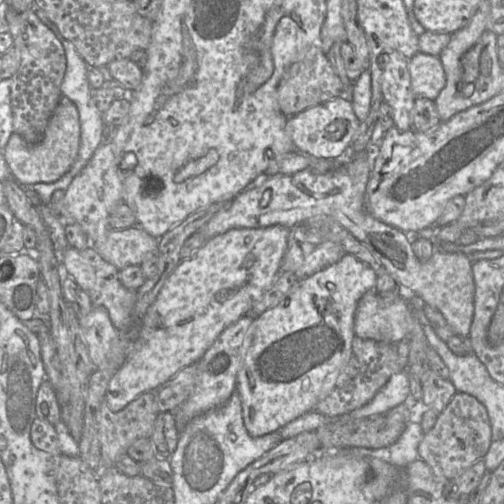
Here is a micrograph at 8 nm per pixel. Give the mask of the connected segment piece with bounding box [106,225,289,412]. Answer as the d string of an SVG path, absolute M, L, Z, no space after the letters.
M280 225L264 228L234 228L223 234L219 234L210 239L207 239L207 241L190 257L181 260L181 262L164 283L155 301L151 304L144 317L138 323L137 338L130 345L130 353L128 354L124 364L114 374L108 384L106 402L109 408L113 412L122 410L140 394L147 391L154 391L158 386L174 376L182 368L198 362L202 355L209 349L217 337L228 326L238 321L241 317L248 315L255 302L257 302L262 297L264 292L273 284L281 272L282 260L287 249L288 234L289 229Z

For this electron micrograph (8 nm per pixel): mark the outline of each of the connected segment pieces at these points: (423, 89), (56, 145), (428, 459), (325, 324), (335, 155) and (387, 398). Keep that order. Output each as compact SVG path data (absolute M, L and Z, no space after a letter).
M418 52L409 59L411 86L416 97L435 101L446 85L446 76L441 60Z
M62 95L41 141L27 143L19 134L12 133L3 151L12 177L22 186L50 183L61 178L76 160L80 146L80 122L76 105Z
M457 392L439 414L432 429L423 435L418 454L436 477L449 481L483 459L490 443L491 425L486 408L475 397Z
M344 253L341 259L335 264L322 269L311 276L299 279L278 304L254 318L243 342L244 359L238 371L236 382L236 391L239 393L242 403L244 425L251 437L260 437L274 431L279 431L281 427L292 420L307 412L313 411L317 403L330 393L351 355L352 342L356 336L354 331L354 317L357 304L365 293L374 289L376 279L377 275L369 265L353 255Z
M337 97L288 117L285 130L298 152L316 158L342 159L347 156L359 125L351 100Z
M405 371L393 374L367 404L341 417L348 417L349 419L368 418L384 414L403 402L412 402L409 379Z

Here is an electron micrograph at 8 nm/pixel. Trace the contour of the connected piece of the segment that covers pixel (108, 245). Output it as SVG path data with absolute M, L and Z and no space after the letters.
M139 225L125 230L109 231L102 240L98 240L89 246L93 246L101 257L119 270L131 265L140 265L148 256L157 253L158 239L151 236Z

